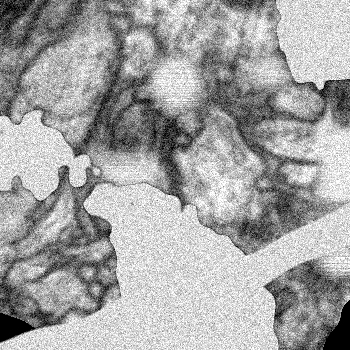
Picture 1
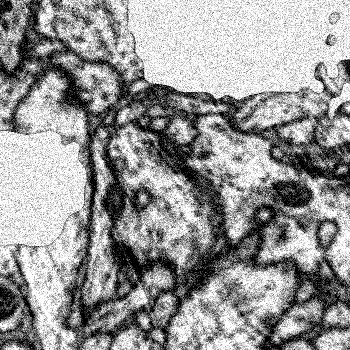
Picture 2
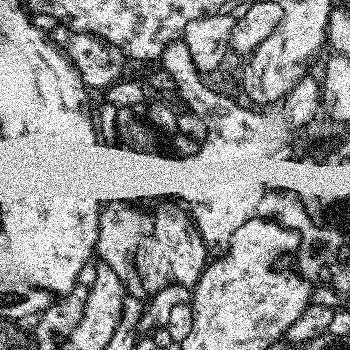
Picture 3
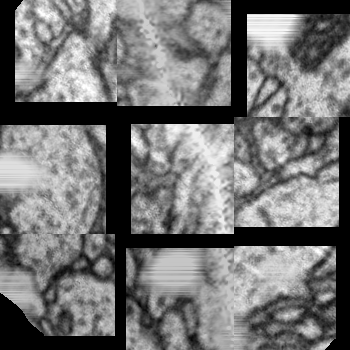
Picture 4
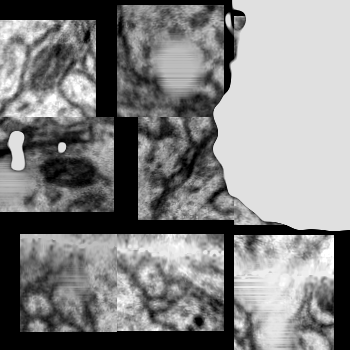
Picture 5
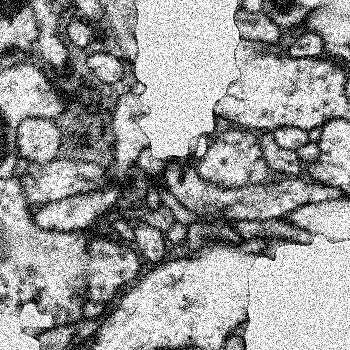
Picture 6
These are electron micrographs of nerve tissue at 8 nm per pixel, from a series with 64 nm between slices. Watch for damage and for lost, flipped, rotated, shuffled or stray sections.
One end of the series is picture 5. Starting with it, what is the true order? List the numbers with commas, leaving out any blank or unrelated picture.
5, 2, 1, 3, 6, 4

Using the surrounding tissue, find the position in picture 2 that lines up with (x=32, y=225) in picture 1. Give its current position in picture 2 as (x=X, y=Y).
(x=74, y=298)

